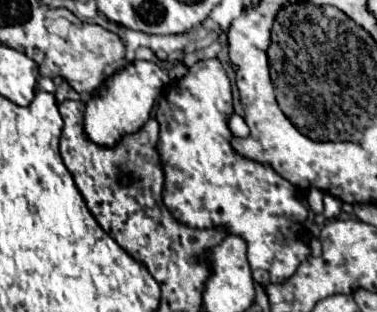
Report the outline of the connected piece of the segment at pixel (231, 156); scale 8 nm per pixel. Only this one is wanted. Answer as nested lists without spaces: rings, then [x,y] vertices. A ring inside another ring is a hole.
[[[218,59],[196,61],[182,79],[170,83],[156,109],[156,121],[160,125],[158,153],[164,169],[162,201],[168,211],[188,227],[226,227],[228,233],[240,235],[248,243],[248,263],[254,281],[260,285],[282,283],[294,275],[298,265],[310,255],[308,243],[300,239],[300,223],[306,221],[308,209],[296,187],[280,177],[270,165],[246,159],[232,149],[232,133],[228,129],[228,117],[232,113],[230,79]]]

